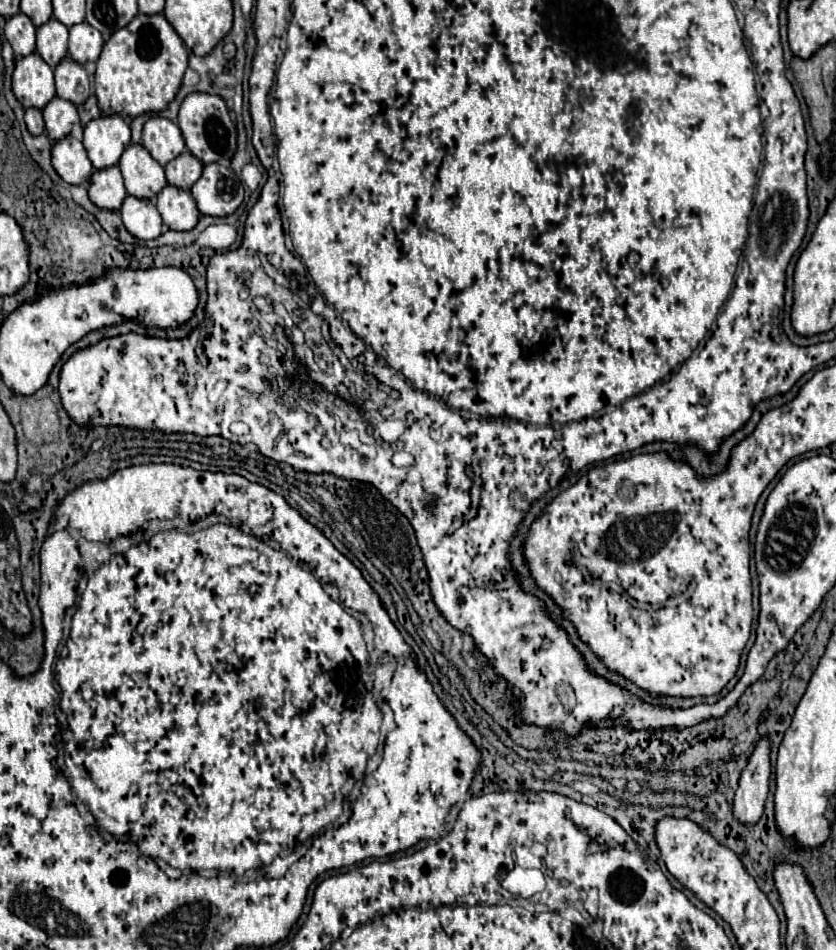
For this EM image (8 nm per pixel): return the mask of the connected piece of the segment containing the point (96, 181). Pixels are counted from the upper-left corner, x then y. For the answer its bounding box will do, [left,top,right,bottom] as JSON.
[89,167,127,211]

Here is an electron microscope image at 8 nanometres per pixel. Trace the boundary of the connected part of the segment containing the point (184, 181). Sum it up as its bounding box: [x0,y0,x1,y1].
[165,149,203,191]

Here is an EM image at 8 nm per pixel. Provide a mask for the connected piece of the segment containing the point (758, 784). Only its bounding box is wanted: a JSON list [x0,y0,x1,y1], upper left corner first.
[733,739,769,825]

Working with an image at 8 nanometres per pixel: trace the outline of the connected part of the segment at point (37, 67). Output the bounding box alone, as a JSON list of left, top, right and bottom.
[13,53,55,109]

